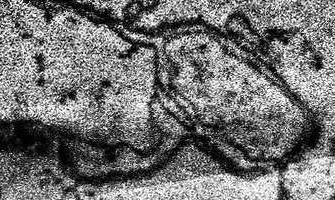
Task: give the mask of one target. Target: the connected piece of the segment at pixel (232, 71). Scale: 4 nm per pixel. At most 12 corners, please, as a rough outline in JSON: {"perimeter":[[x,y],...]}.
{"perimeter":[[200,22],[165,25],[162,111],[229,174],[282,173],[306,108]]}

